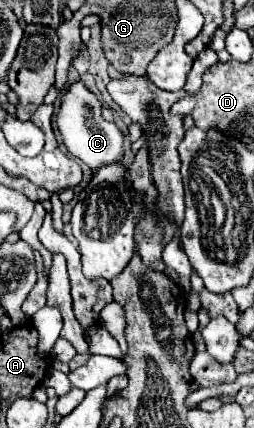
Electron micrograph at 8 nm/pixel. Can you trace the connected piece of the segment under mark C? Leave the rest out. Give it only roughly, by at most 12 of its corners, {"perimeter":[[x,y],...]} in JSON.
{"perimeter":[[81,80],[63,94],[57,128],[91,170],[119,162],[123,134]]}

